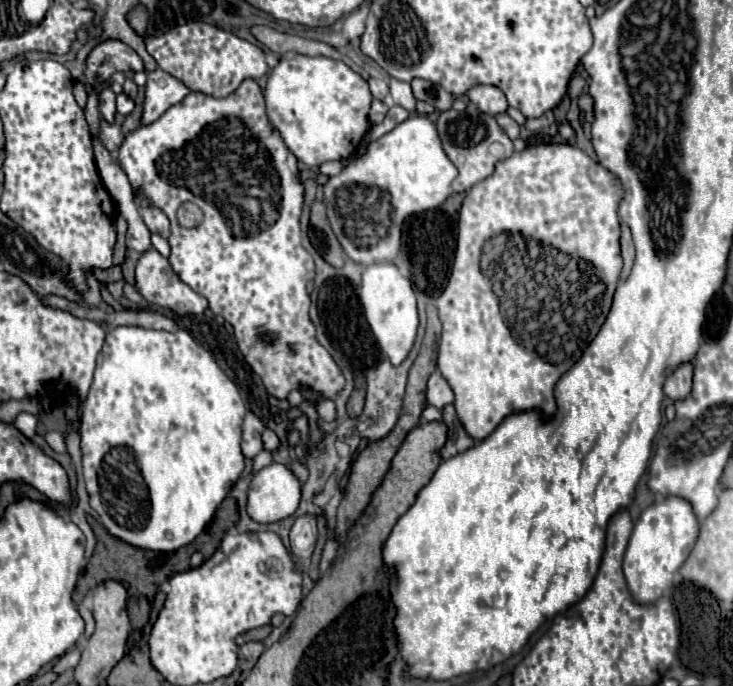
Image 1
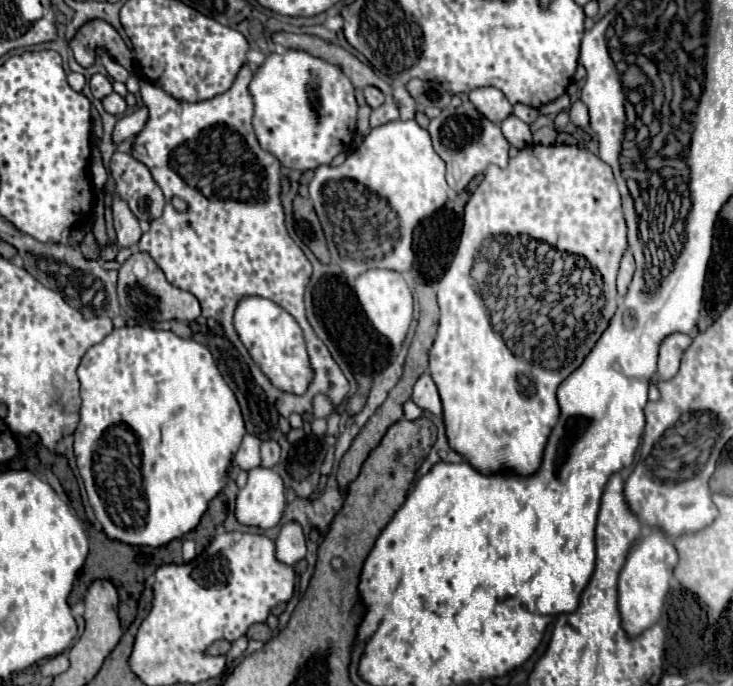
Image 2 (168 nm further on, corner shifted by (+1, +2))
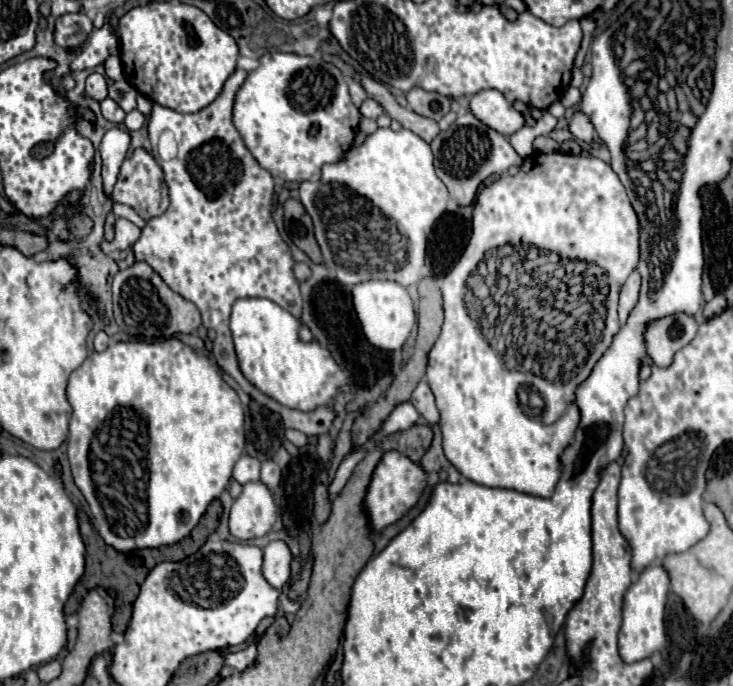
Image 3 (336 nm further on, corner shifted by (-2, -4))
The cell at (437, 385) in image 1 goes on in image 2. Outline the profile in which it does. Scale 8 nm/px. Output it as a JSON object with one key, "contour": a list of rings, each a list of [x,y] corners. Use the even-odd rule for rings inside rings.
{"contour":[[[425,372],[415,388],[413,388],[413,398],[411,398],[417,406],[421,406],[423,410],[429,410],[433,414],[441,414],[443,412],[443,406],[441,406],[441,398],[439,398],[439,390],[431,378],[429,372]]]}

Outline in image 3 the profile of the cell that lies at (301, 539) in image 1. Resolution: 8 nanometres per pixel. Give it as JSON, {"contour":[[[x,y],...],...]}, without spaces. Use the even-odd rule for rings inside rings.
{"contour":[[[270,542],[264,550],[264,562],[262,562],[262,574],[268,584],[274,588],[284,588],[284,584],[290,578],[290,562],[292,554],[284,542]]]}

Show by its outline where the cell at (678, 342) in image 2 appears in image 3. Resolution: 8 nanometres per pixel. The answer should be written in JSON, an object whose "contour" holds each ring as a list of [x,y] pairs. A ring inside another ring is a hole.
{"contour":[[[678,312],[676,316],[664,316],[660,320],[652,320],[644,330],[644,344],[650,360],[656,366],[670,366],[672,356],[684,348],[698,332],[698,322],[694,316],[684,316]]]}

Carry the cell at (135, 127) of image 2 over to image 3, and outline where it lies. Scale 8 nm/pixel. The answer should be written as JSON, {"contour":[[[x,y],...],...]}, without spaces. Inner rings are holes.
{"contour":[[[112,128],[104,134],[100,142],[100,156],[102,156],[102,190],[108,198],[112,198],[112,188],[118,180],[120,164],[126,158],[130,146],[128,132],[120,128]]]}

